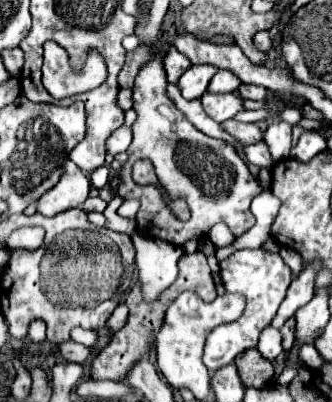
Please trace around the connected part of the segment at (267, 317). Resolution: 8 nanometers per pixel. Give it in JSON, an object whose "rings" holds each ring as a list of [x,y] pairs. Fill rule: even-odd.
{"rings":[[[244,248],[220,262],[220,278],[228,292],[240,292],[246,296],[246,310],[236,322],[216,326],[208,334],[202,360],[210,372],[234,362],[234,358],[238,354],[242,354],[244,350],[254,348],[258,344],[260,332],[272,322],[280,302],[286,296],[286,290],[292,282],[292,270],[284,264],[284,260],[278,254],[272,254],[264,248],[256,248],[256,250]]]}

